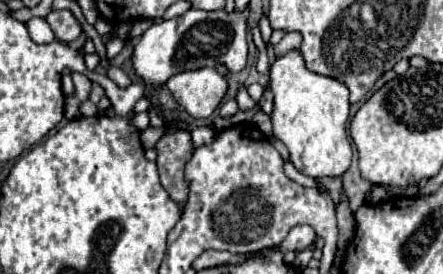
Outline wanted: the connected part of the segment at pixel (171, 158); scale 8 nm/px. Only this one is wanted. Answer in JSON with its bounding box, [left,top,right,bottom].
[155,131,193,207]

